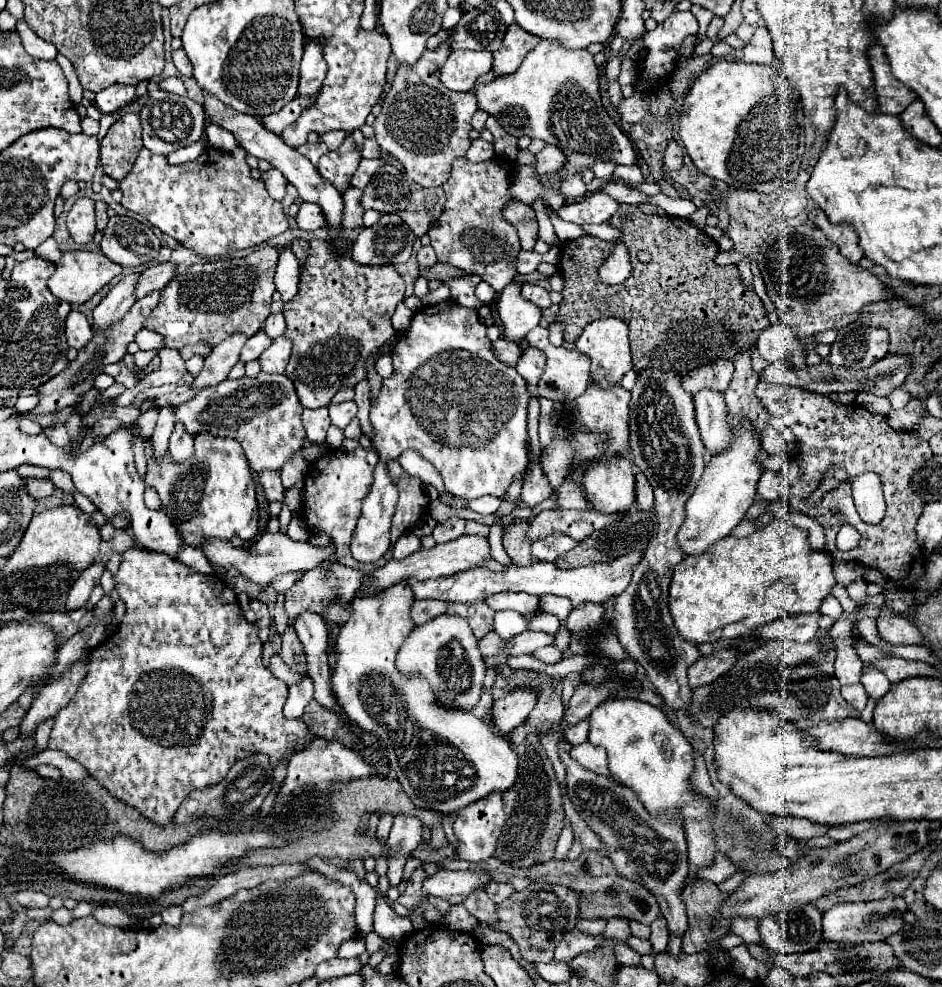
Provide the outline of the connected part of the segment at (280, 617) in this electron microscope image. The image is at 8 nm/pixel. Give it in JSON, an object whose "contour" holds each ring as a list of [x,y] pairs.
{"contour":[[[279,594],[279,596],[277,596],[277,604],[275,604],[275,616],[273,616],[273,622],[275,622],[275,626],[277,626],[277,632],[279,632],[279,634],[283,634],[283,630],[287,628],[287,622],[289,622],[283,602],[285,602],[285,596],[283,596],[283,594]]]}

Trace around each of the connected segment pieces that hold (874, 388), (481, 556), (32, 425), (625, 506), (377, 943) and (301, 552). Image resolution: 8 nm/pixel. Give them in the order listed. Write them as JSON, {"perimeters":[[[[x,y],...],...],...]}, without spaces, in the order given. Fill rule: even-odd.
{"perimeters":[[[[887,354],[885,358],[881,358],[879,362],[875,362],[871,368],[865,368],[865,370],[847,370],[847,368],[835,368],[831,364],[821,364],[817,368],[805,368],[805,370],[791,370],[785,366],[785,362],[775,362],[775,364],[769,364],[761,378],[767,380],[767,382],[777,382],[777,384],[783,384],[783,386],[799,386],[799,388],[805,388],[809,392],[817,392],[817,394],[831,394],[831,392],[871,392],[871,394],[877,394],[877,396],[885,396],[889,394],[893,388],[901,386],[905,382],[905,376],[909,374],[911,366],[909,366],[909,360],[905,356],[899,356],[899,354]]],[[[461,536],[457,540],[451,540],[451,542],[445,542],[445,544],[437,544],[433,548],[419,548],[417,552],[413,552],[411,556],[403,558],[403,560],[389,560],[385,566],[381,568],[375,568],[369,576],[363,578],[361,582],[361,594],[371,594],[371,592],[379,592],[379,590],[385,590],[389,586],[395,586],[403,580],[409,580],[409,578],[417,578],[417,580],[427,580],[427,578],[439,578],[439,576],[451,576],[451,574],[457,574],[461,570],[469,570],[469,568],[475,568],[475,566],[481,566],[483,560],[487,560],[491,556],[489,552],[489,542],[487,538],[483,536]]],[[[21,418],[19,420],[19,430],[23,430],[23,434],[39,434],[39,432],[45,432],[47,426],[41,426],[29,418]]],[[[625,456],[601,460],[585,472],[583,488],[595,510],[603,514],[625,514],[635,504],[631,460]]],[[[369,932],[369,934],[365,936],[365,940],[367,940],[367,952],[369,952],[369,954],[375,954],[375,952],[379,952],[379,950],[383,950],[383,948],[387,946],[385,938],[381,938],[381,936],[375,934],[375,932]]],[[[271,532],[261,534],[261,538],[251,546],[251,550],[247,550],[247,548],[235,548],[229,540],[219,540],[219,538],[215,538],[215,540],[209,538],[207,542],[203,542],[201,550],[203,550],[203,554],[207,556],[207,560],[215,568],[225,568],[225,570],[235,568],[245,578],[249,578],[251,582],[255,582],[261,588],[265,588],[279,574],[297,572],[297,570],[311,570],[319,562],[331,560],[331,554],[335,552],[333,546],[329,546],[329,548],[315,548],[309,542],[295,542],[287,534],[281,534],[281,532],[277,532],[277,534],[271,534]]]]}

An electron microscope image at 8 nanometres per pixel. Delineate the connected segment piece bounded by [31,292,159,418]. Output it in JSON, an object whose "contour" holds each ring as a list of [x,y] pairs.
{"contour":[[[159,292],[147,294],[145,298],[141,298],[139,302],[135,302],[135,304],[131,306],[131,310],[125,314],[125,318],[123,318],[117,326],[113,326],[113,328],[107,330],[107,332],[95,334],[95,336],[87,342],[87,346],[83,346],[83,348],[79,350],[77,358],[69,364],[69,368],[65,368],[61,374],[57,374],[55,378],[51,378],[49,382],[45,382],[43,386],[39,386],[39,388],[35,390],[35,394],[39,396],[39,402],[37,402],[37,406],[31,410],[31,414],[37,418],[37,416],[43,416],[43,414],[53,414],[53,412],[57,412],[57,410],[63,410],[63,408],[67,408],[67,406],[79,402],[79,398],[81,398],[83,394],[87,394],[87,392],[93,388],[93,382],[95,382],[95,378],[103,372],[103,368],[105,368],[107,364],[119,362],[119,360],[123,358],[123,354],[127,352],[127,346],[129,346],[131,342],[135,342],[135,334],[143,328],[145,318],[147,318],[149,312],[157,306],[157,302],[159,302]]]}

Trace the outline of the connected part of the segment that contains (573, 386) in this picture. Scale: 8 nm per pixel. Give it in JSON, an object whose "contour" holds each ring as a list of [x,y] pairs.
{"contour":[[[537,326],[535,330],[531,330],[527,334],[527,344],[541,350],[545,354],[545,358],[547,358],[545,372],[543,372],[543,376],[539,380],[539,394],[541,396],[545,396],[549,400],[555,400],[555,402],[571,402],[571,400],[575,400],[577,396],[581,396],[587,390],[589,380],[591,380],[591,376],[589,376],[591,362],[589,362],[589,358],[585,354],[581,354],[579,350],[565,350],[563,346],[559,346],[559,348],[553,346],[549,342],[547,328],[541,328],[541,326]]]}

